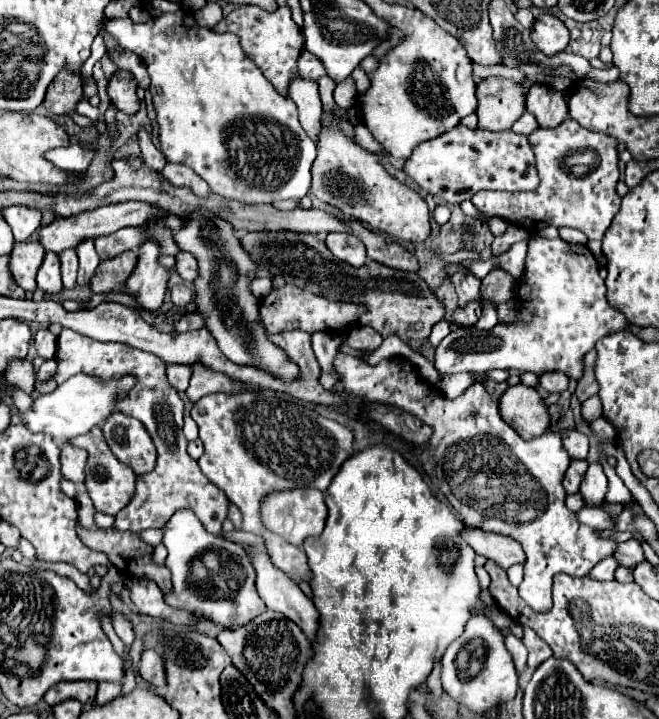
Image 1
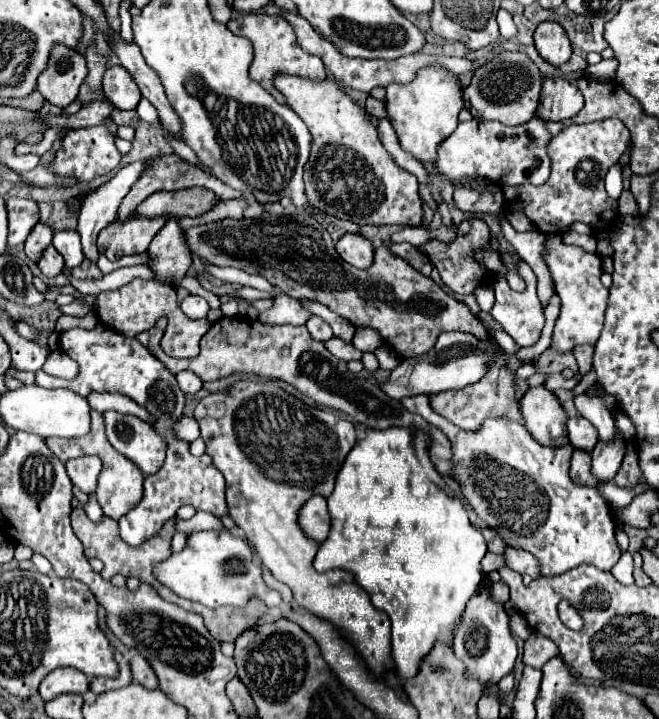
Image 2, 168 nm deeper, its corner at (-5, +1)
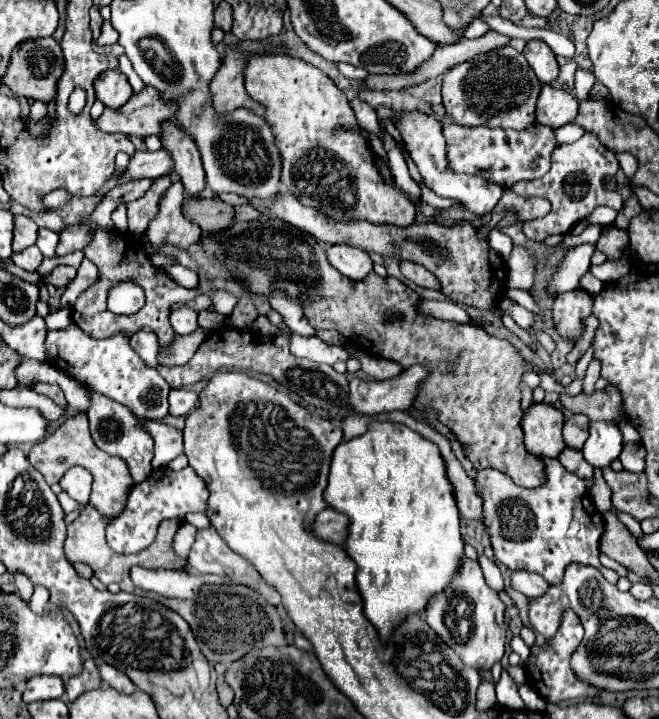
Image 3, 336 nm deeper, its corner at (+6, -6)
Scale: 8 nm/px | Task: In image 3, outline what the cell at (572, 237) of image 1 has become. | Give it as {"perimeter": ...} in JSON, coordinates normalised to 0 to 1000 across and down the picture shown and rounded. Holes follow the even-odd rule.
{"perimeter":[[[895,339],[865,345],[856,353],[856,359],[850,362],[850,367],[844,370],[841,381],[835,384],[835,389],[829,395],[829,409],[844,414],[850,406],[874,403],[880,398],[880,387],[895,373],[895,356],[901,353],[901,348],[904,345]]]}

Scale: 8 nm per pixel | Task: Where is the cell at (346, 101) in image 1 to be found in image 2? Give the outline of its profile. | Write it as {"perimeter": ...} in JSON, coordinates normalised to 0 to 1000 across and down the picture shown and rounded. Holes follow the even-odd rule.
{"perimeter":[[[429,18],[429,24],[442,32],[442,38],[448,40],[451,46],[451,57],[454,63],[472,74],[472,76],[481,76],[490,82],[493,93],[499,96],[499,102],[520,118],[533,121],[533,124],[542,124],[542,127],[563,127],[566,121],[587,121],[593,115],[624,115],[630,102],[648,90],[669,90],[687,102],[706,102],[706,99],[718,99],[724,90],[715,90],[712,82],[693,82],[693,79],[678,79],[678,76],[645,76],[645,74],[627,74],[627,76],[615,76],[615,79],[605,79],[599,85],[584,85],[584,82],[566,82],[566,85],[557,85],[557,82],[539,82],[539,79],[520,79],[520,74],[514,74],[508,68],[508,63],[496,60],[496,54],[484,51],[484,46],[478,46],[478,40],[457,24],[457,21],[442,21],[442,18]]]}

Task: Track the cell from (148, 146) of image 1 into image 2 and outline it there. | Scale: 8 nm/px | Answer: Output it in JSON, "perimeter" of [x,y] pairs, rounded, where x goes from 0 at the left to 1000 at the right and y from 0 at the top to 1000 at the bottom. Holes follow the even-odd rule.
{"perimeter":[[[253,216],[253,218],[238,218],[238,221],[223,232],[223,238],[214,243],[214,249],[199,260],[199,266],[193,268],[193,274],[187,277],[187,282],[184,282],[181,291],[178,291],[178,305],[181,305],[181,307],[193,307],[193,305],[199,302],[199,296],[208,291],[208,285],[211,285],[214,280],[220,280],[220,277],[223,277],[229,268],[235,268],[235,266],[269,266],[269,263],[284,263],[284,260],[296,260],[296,257],[311,260],[311,263],[320,263],[332,277],[360,277],[360,274],[375,277],[375,282],[378,282],[378,288],[375,288],[375,302],[393,302],[393,299],[399,299],[402,295],[399,285],[387,280],[381,271],[375,274],[372,268],[363,268],[363,266],[351,263],[347,257],[338,257],[338,252],[323,249],[323,246],[314,243],[308,235],[281,227],[272,216]]]}

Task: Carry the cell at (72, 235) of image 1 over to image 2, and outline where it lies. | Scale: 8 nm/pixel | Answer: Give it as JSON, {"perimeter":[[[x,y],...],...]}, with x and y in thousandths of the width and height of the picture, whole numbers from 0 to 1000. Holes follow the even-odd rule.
{"perimeter":[[[308,260],[275,266],[241,266],[226,271],[205,293],[205,302],[302,302],[329,285],[329,274]]]}

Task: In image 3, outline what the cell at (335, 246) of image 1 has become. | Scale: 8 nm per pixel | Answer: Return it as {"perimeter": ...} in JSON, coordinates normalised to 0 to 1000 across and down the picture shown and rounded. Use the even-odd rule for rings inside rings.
{"perimeter":[[[510,339],[510,342],[501,342],[495,353],[501,367],[534,389],[549,389],[564,376],[561,356],[540,342]]]}

